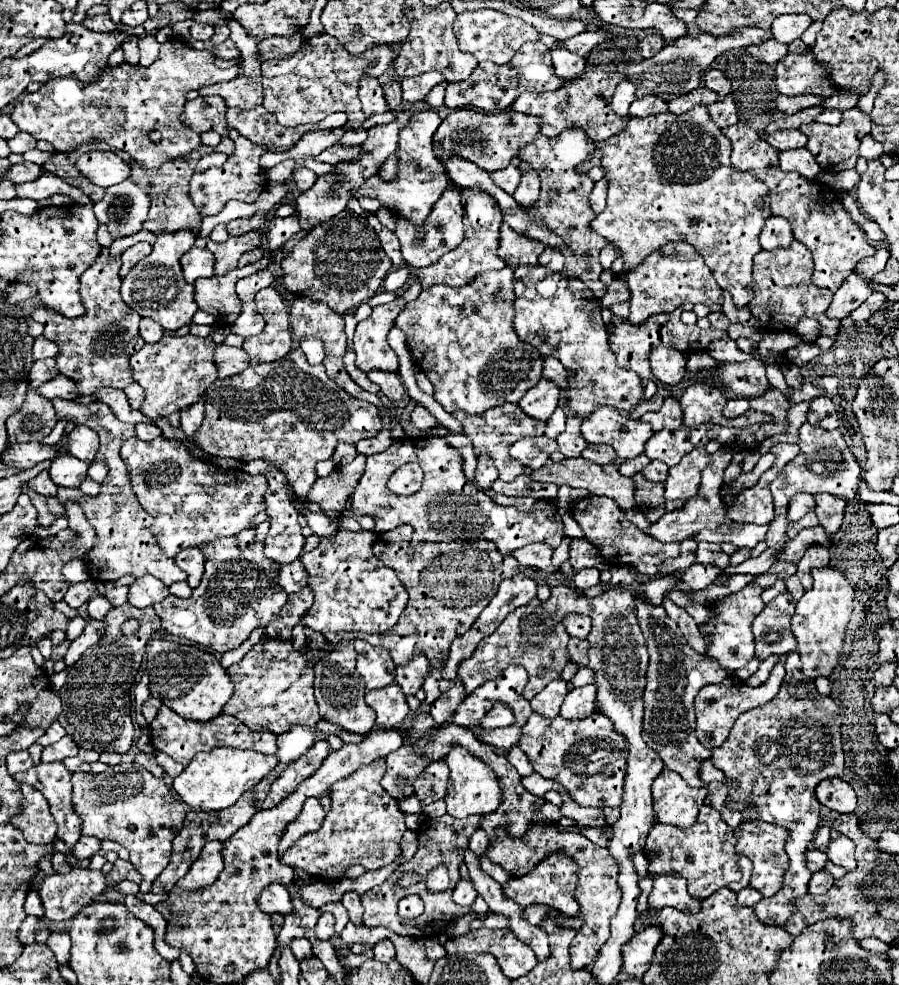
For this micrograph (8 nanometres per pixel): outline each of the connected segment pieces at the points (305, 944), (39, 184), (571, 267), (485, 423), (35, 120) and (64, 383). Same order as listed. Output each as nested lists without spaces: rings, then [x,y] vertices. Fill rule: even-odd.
[[[296,938],[296,940],[292,940],[290,948],[292,948],[292,954],[296,956],[298,962],[302,962],[302,960],[306,960],[306,958],[312,956],[312,944],[310,944],[310,940],[306,940],[306,938]]]
[[[42,172],[32,182],[16,184],[16,192],[18,192],[18,198],[32,198],[32,200],[44,200],[44,198],[50,198],[52,194],[68,194],[74,204],[90,202],[90,198],[82,190],[70,186],[68,182],[64,182],[62,178],[58,178],[52,172]]]
[[[566,130],[564,134],[560,134],[560,138],[554,138],[554,140],[538,134],[534,142],[520,148],[518,158],[530,162],[532,168],[538,170],[538,176],[542,182],[540,200],[536,202],[534,208],[530,208],[530,212],[536,218],[540,218],[542,222],[546,222],[546,226],[556,230],[556,234],[560,234],[568,242],[568,250],[562,250],[566,256],[566,264],[564,264],[562,274],[572,276],[572,278],[580,278],[586,284],[586,288],[592,290],[596,298],[600,298],[600,294],[604,294],[606,286],[600,282],[600,274],[604,268],[600,266],[598,252],[604,246],[613,243],[600,238],[590,228],[594,212],[590,208],[588,196],[594,188],[594,182],[590,180],[588,174],[576,172],[576,164],[586,162],[590,158],[592,150],[594,150],[594,142],[588,142],[588,136],[584,136],[582,130]]]
[[[502,404],[502,406],[486,410],[484,414],[478,414],[478,416],[470,416],[470,414],[464,414],[462,410],[456,410],[456,412],[452,412],[452,416],[462,424],[464,434],[474,444],[476,456],[488,454],[494,460],[494,464],[496,464],[496,468],[500,472],[500,480],[512,482],[520,474],[526,474],[526,476],[530,474],[528,468],[524,468],[520,462],[510,458],[508,448],[512,446],[512,442],[516,442],[516,440],[520,440],[524,436],[542,436],[544,428],[546,428],[546,422],[530,418],[518,404]]]
[[[172,38],[172,40],[162,44],[158,58],[148,68],[132,66],[132,64],[124,62],[116,68],[106,66],[90,82],[82,82],[82,80],[76,80],[76,78],[54,78],[54,80],[42,84],[42,88],[38,92],[26,94],[22,100],[18,100],[18,104],[12,110],[12,120],[18,124],[20,130],[32,134],[36,140],[50,142],[56,152],[72,152],[82,144],[106,142],[106,144],[114,146],[116,150],[126,152],[136,166],[140,166],[144,170],[158,170],[162,164],[166,164],[174,158],[188,156],[190,152],[194,152],[202,146],[200,134],[194,132],[184,122],[180,122],[182,120],[180,116],[184,114],[186,94],[190,90],[204,88],[204,86],[210,86],[210,84],[216,84],[216,82],[234,80],[238,70],[240,70],[240,64],[230,66],[228,70],[220,70],[220,68],[214,66],[214,54],[212,52],[194,50],[184,40]],[[148,130],[162,132],[162,142],[158,142],[158,144],[150,142],[148,136],[144,134]]]
[[[58,374],[56,378],[44,382],[42,386],[38,386],[34,392],[38,392],[40,396],[52,400],[52,398],[66,398],[66,400],[74,400],[78,398],[78,390],[76,390],[76,384],[74,380],[70,380],[68,376],[64,374]]]

